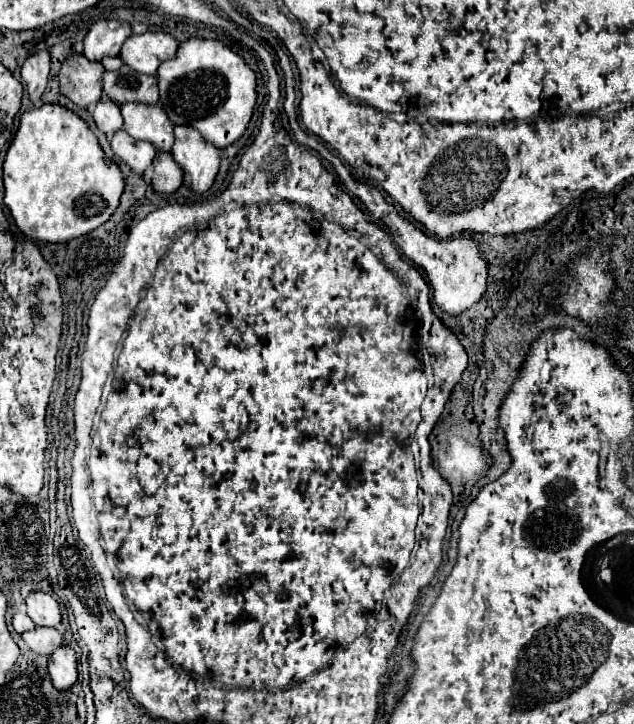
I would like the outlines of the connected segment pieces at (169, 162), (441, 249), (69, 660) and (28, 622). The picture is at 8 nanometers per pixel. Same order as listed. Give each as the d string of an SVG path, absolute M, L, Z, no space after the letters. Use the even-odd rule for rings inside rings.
M156 153L152 189L160 195L170 195L182 185L182 169L174 163L170 153Z
M332 157L332 167L336 169L336 173L338 173L338 177L342 179L344 187L346 187L354 197L358 197L358 199L362 201L362 205L366 207L366 211L370 213L370 217L376 219L376 221L380 221L384 227L388 227L388 231L390 231L392 237L396 239L400 251L402 251L414 265L418 265L418 267L426 273L430 285L432 285L432 289L434 289L434 301L436 301L436 305L438 305L444 313L448 313L448 315L452 315L452 317L460 317L464 311L468 311L470 307L474 307L474 305L480 303L480 299L482 299L482 295L484 295L484 291L486 291L486 275L488 275L488 271L486 271L486 263L482 261L482 257L480 257L480 253L478 253L478 247L476 247L476 243L474 243L472 239L448 239L448 241L438 241L438 239L430 237L428 233L420 231L420 229L418 229L416 225L412 225L410 221L402 219L402 217L398 215L396 207L390 205L390 203L386 203L386 199L382 197L382 193L380 193L378 189L366 187L366 185L354 181L352 175L348 173L348 169L342 165L342 161L340 161L338 157Z
M58 647L48 659L48 671L54 687L68 689L76 681L76 653L70 647Z
M18 611L18 613L14 613L14 617L12 617L12 625L14 625L14 629L16 629L18 633L22 633L22 631L32 629L32 627L34 627L34 621L32 621L24 611Z

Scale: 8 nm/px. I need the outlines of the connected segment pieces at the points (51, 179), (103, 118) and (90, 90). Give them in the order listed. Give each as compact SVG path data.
M42 105L22 113L16 137L6 151L2 171L4 205L10 209L16 227L26 237L44 243L66 243L106 223L118 207L118 199L124 189L124 179L118 165L106 163L106 155L86 121L60 105Z
M102 99L96 109L94 109L94 121L96 127L106 133L108 137L114 135L116 131L122 129L122 115L120 115L120 107L114 101Z
M74 53L58 73L60 93L80 109L90 109L100 101L102 75L104 67L100 63L90 63L80 53Z

